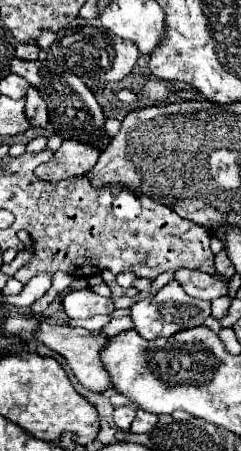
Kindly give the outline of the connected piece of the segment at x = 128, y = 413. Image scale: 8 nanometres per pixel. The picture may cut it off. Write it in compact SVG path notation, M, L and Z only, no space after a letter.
M120 406L120 408L116 408L114 410L114 422L116 422L116 426L122 428L122 430L130 430L134 414L136 414L136 408L132 408L132 406Z

